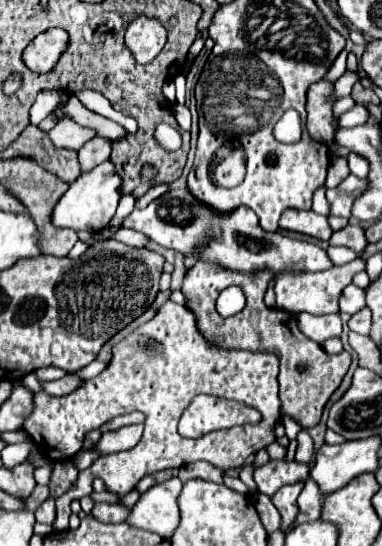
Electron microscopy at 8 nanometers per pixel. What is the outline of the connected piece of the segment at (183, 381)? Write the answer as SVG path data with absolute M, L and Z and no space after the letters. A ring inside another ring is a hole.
M165 302L157 308L155 316L115 344L111 354L113 358L107 368L99 376L85 380L71 394L59 398L43 392L35 394L33 412L23 424L25 432L37 444L37 450L53 461L59 461L69 460L80 451L85 434L91 432L91 428L99 428L103 422L119 414L135 410L145 414L145 432L135 448L97 458L89 468L85 468L85 472L79 472L77 482L55 500L57 520L53 530L67 530L71 516L69 504L93 492L93 478L101 478L107 492L125 496L147 474L181 468L197 460L229 470L243 466L247 456L275 442L275 424L281 418L281 400L277 396L279 360L275 354L219 350L209 346L199 334L193 314L174 302ZM197 394L211 394L249 404L261 412L261 424L217 430L216 434L207 434L197 440L179 438L179 416Z

